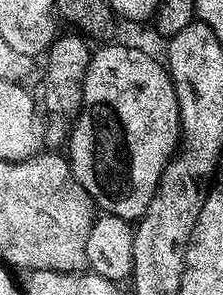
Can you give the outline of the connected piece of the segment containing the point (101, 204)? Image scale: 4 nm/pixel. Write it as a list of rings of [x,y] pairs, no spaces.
[[[106,43],[90,55],[83,86],[83,104],[85,108],[96,108],[98,129],[117,127],[117,140],[125,144],[125,152],[109,144],[96,145],[95,170],[98,177],[109,176],[113,184],[99,182],[89,191],[93,203],[102,213],[136,222],[147,210],[161,175],[179,147],[181,115],[168,67],[141,48],[117,43]]]

